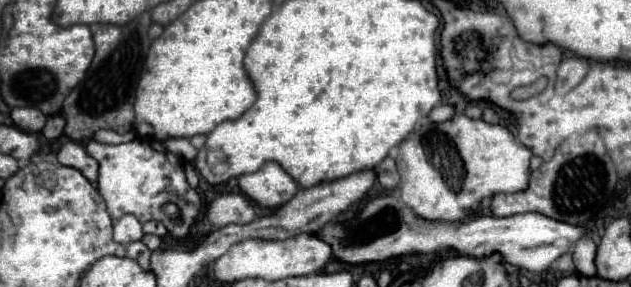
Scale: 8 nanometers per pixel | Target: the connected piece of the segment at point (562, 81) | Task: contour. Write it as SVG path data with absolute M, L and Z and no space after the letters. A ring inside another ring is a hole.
M568 57L568 59L564 59L560 63L560 67L558 67L556 93L558 95L566 95L570 89L580 85L582 79L586 77L588 69L590 69L588 59L582 59L582 57Z

